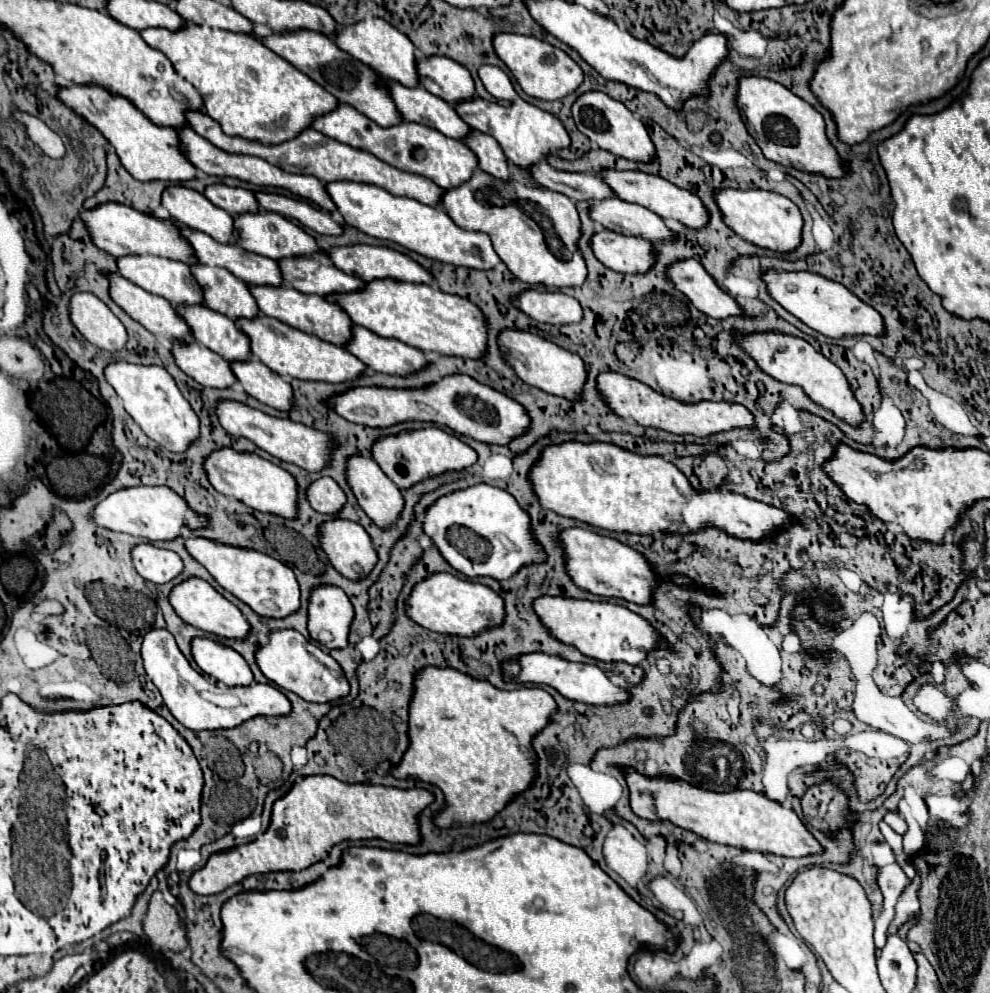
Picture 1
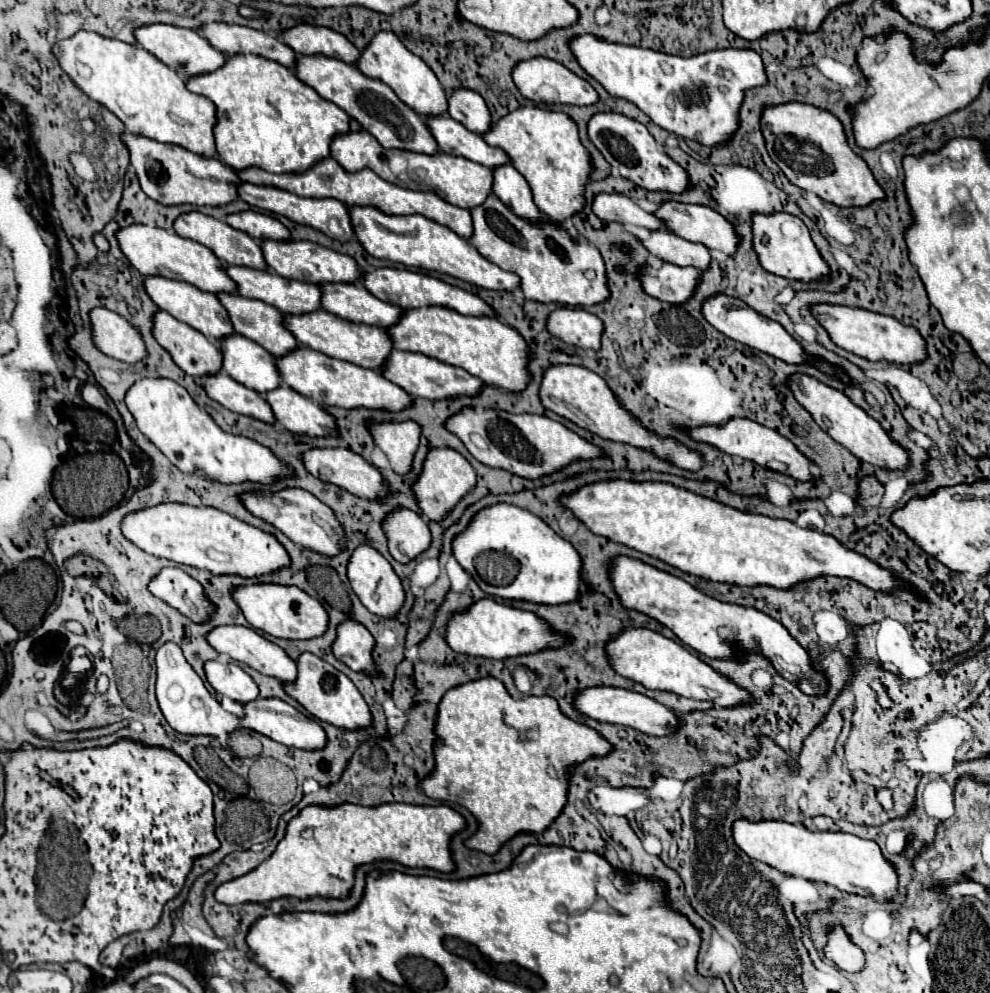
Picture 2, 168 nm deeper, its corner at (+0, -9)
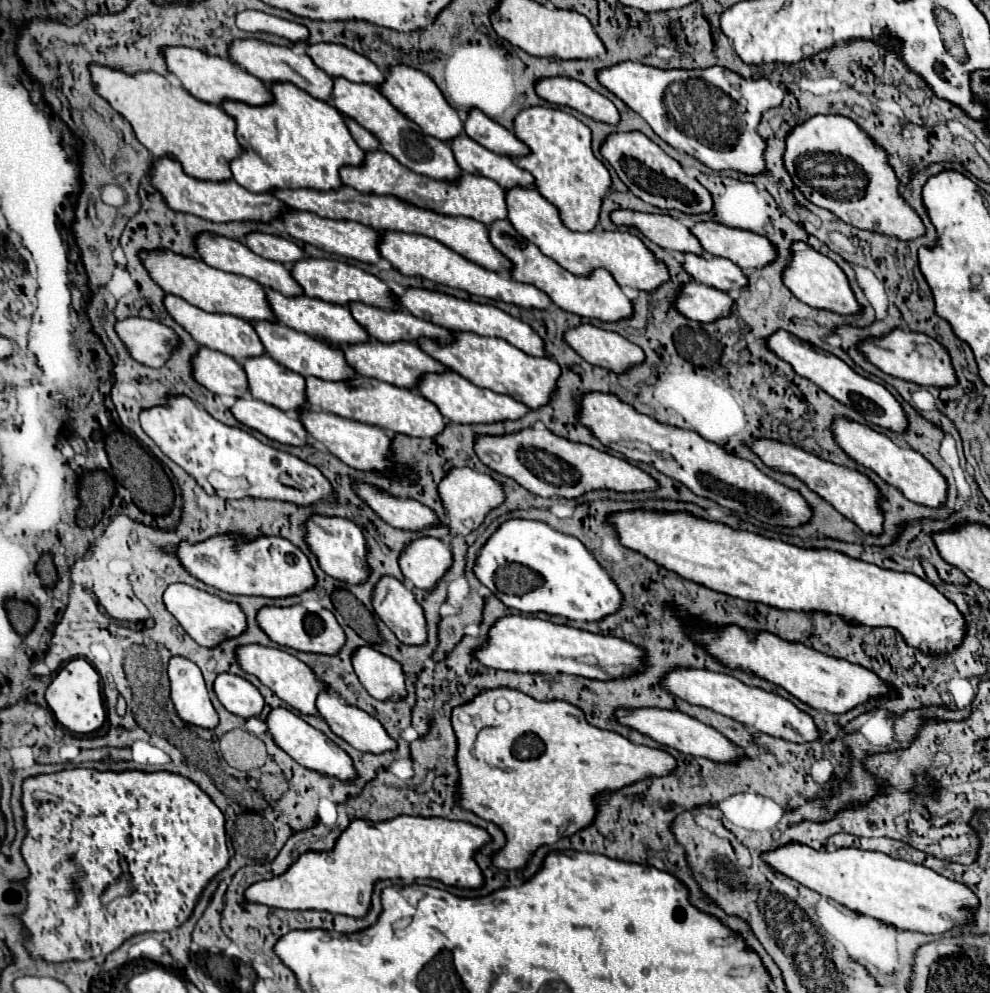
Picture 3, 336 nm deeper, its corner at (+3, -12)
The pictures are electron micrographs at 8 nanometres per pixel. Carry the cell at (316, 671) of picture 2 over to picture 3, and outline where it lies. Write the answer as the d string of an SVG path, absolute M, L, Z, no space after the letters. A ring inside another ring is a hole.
M322 690L316 698L316 710L318 710L318 716L330 726L330 730L340 736L342 740L346 740L350 746L354 746L356 750L360 752L372 752L372 754L380 754L380 752L386 752L386 750L394 750L396 748L396 742L386 734L386 730L382 728L382 724L370 716L368 712L348 704L346 700L340 698L340 694L336 692L328 692L328 690Z

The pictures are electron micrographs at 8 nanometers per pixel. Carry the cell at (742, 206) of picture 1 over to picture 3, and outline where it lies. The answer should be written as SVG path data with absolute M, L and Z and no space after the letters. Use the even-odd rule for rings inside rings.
M802 240L792 242L790 254L792 254L790 264L782 270L782 282L798 300L802 300L808 306L832 310L838 314L852 314L852 312L860 310L860 306L848 286L848 280L836 262L832 262L828 256L820 254L818 250L814 250L810 244L806 244Z

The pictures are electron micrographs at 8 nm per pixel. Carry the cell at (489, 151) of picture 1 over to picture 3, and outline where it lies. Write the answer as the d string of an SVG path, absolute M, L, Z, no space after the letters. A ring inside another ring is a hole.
M522 186L508 188L506 206L508 206L508 220L518 230L518 234L528 242L536 244L542 254L546 254L548 258L552 258L572 274L586 276L594 268L606 268L620 286L630 286L634 290L648 290L648 292L658 288L668 278L666 266L654 260L652 252L642 244L638 236L620 230L572 232L560 222L558 210L544 196L540 196L536 188L522 188Z

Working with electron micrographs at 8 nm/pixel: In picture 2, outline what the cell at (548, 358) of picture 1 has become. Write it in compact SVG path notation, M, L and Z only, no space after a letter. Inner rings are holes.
M577 365L549 367L545 371L539 397L541 397L543 405L547 409L551 409L553 413L573 421L577 427L587 429L603 439L627 443L637 449L645 449L645 451L661 457L663 461L669 461L671 465L677 465L687 471L699 471L703 467L703 455L699 451L689 449L675 437L661 437L661 435L649 431L647 427L643 427L641 421L637 421L637 417L633 413L629 413L621 405L621 401L617 401L617 395L609 389L609 385L597 373L593 373L585 367L577 367Z

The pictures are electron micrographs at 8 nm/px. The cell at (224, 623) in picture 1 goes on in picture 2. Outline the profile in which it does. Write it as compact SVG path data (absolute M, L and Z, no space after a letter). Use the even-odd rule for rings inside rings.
M223 625L223 627L215 627L209 635L207 635L207 641L211 643L211 647L233 659L233 661L239 661L239 663L245 663L249 667L253 667L255 671L267 675L267 677L275 677L279 681L285 681L285 683L293 683L297 679L297 663L275 643L271 643L269 639L265 639L263 635L259 635L257 631L249 629L249 627L241 627L241 625Z

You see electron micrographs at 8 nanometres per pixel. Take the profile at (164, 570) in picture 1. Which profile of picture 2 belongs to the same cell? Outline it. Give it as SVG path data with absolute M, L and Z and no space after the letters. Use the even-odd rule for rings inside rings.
M179 567L163 569L151 583L149 591L189 617L193 623L205 623L215 613L213 603L207 599L205 589L199 581L189 577Z

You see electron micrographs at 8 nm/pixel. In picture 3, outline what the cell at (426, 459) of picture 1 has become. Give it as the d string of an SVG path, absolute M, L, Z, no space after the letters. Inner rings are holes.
M450 468L446 476L438 482L438 494L448 518L450 534L470 534L478 528L484 516L504 500L504 490L490 476L480 474L472 468Z

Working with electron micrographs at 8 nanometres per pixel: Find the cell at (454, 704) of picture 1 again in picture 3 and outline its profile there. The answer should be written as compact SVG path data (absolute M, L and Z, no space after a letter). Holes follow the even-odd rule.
M512 688L482 690L470 702L452 708L452 728L456 734L456 766L460 772L456 784L458 806L494 822L504 832L506 844L492 852L492 864L506 870L524 868L538 846L554 844L588 826L594 820L594 796L598 792L618 790L648 776L664 776L676 764L664 750L638 746L616 732L590 726L580 708L572 704L560 700L538 702ZM462 714L468 714L470 722L464 722L460 718Z

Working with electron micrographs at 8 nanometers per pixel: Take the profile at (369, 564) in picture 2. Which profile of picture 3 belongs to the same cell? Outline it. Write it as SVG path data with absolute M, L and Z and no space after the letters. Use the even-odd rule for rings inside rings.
M382 576L372 592L372 608L374 614L396 634L396 638L404 644L424 644L426 642L426 622L422 614L422 606L414 600L414 594L394 576Z

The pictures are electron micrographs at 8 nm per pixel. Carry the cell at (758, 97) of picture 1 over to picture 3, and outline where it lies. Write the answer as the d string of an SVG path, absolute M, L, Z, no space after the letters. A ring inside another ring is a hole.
M818 114L802 124L796 124L786 136L784 168L790 174L794 186L810 202L830 210L850 226L896 236L900 240L914 240L924 232L924 224L918 218L918 214L898 194L898 180L894 176L894 170L886 164L886 152L874 146L874 142L850 118L836 116L836 114L828 114L828 116Z

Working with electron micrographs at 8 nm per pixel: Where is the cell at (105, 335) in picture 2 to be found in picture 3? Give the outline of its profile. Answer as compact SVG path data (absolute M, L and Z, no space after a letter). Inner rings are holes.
M126 318L116 322L114 328L118 338L128 348L128 354L144 366L160 368L176 344L174 332L156 320Z

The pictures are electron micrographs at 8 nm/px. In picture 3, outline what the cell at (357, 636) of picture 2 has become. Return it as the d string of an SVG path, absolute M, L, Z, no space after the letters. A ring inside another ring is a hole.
M360 646L352 652L352 666L362 686L376 700L388 700L394 692L400 696L404 690L404 672L398 662L380 654L372 646Z

